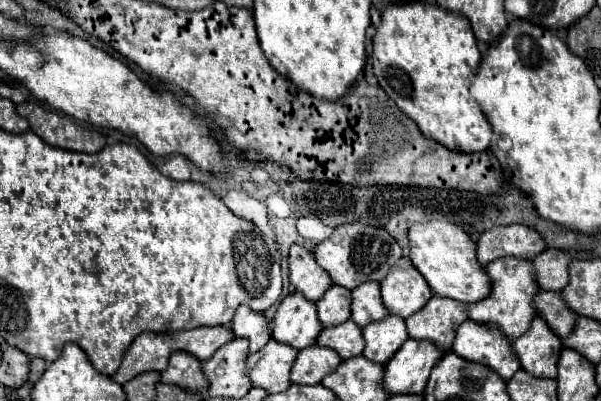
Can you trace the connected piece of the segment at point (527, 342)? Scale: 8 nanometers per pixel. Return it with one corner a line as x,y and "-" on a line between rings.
537,317
531,325
531,329
513,341
513,349
523,365
525,371
529,371
535,377
557,377
557,359
561,355
563,343
549,327
545,327
545,321

